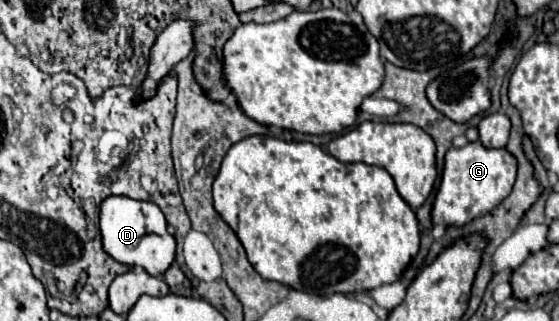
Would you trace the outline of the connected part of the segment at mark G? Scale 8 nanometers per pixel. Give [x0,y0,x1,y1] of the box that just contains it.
[432,141,516,227]

